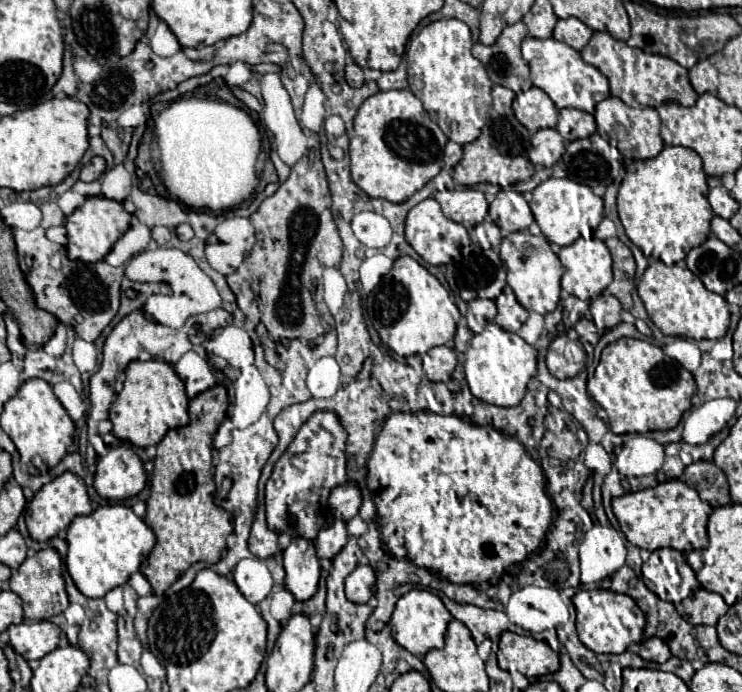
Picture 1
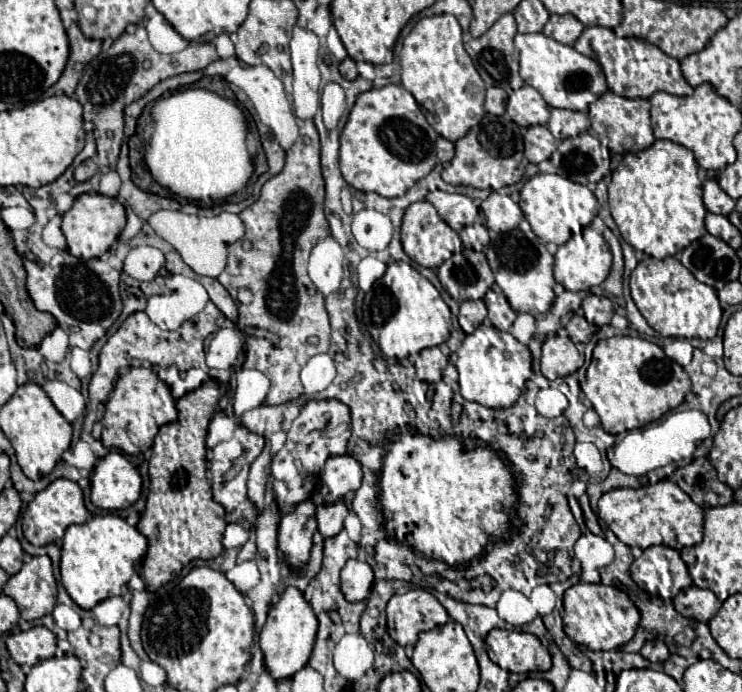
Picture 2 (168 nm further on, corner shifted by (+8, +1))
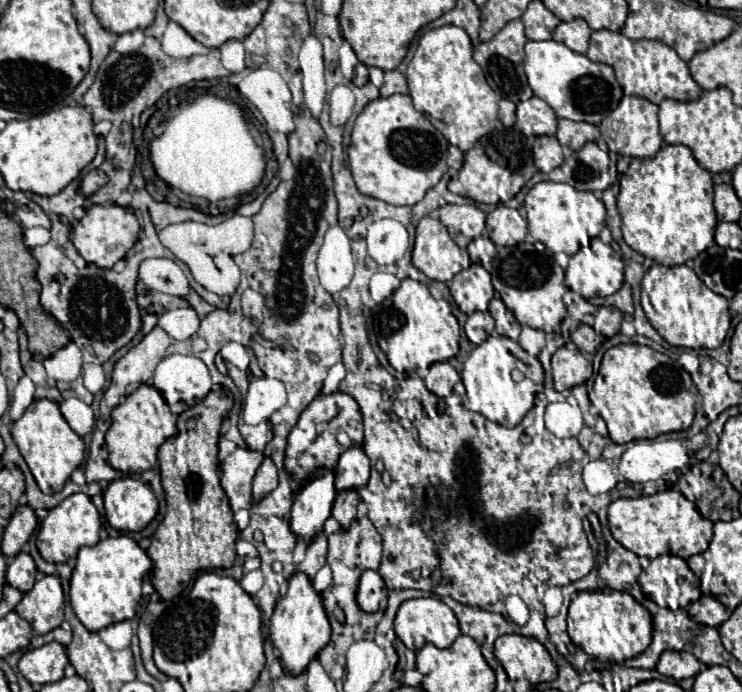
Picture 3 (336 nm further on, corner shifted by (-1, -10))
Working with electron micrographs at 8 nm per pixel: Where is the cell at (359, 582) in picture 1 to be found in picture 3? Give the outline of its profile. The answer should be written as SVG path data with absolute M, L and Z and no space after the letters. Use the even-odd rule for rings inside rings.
M366 570L358 586L358 596L356 596L358 606L364 612L376 612L380 608L380 602L386 598L388 598L388 590L382 576L376 570Z

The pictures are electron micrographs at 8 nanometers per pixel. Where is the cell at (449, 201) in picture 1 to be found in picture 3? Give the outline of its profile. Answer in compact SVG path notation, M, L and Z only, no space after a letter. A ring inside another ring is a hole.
M444 204L438 210L438 220L448 228L452 240L460 248L466 248L472 240L482 236L486 214L474 204L466 204L466 206Z

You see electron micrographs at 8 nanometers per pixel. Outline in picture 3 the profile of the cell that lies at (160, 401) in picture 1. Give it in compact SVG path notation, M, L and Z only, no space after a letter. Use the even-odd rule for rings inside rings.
M142 384L134 394L126 396L124 402L112 410L112 424L106 432L110 466L124 474L142 474L146 470L152 470L156 466L156 454L160 444L178 432L176 418L178 416L170 412L160 392L152 386Z

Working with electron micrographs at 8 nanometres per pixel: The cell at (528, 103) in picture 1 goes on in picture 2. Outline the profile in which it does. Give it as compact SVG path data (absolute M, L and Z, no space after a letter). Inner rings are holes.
M523 85L519 91L508 95L505 115L521 127L547 125L549 105L531 85Z

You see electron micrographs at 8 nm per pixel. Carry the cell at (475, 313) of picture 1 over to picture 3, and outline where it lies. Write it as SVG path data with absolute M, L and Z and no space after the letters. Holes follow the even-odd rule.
M474 312L468 316L464 324L464 332L472 344L482 344L492 330L494 330L494 320L488 312Z

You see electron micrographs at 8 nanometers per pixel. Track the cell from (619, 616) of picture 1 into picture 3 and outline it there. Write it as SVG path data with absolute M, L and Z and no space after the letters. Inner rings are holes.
M578 592L568 606L568 634L576 646L600 662L624 662L640 656L652 640L652 616L628 592Z

